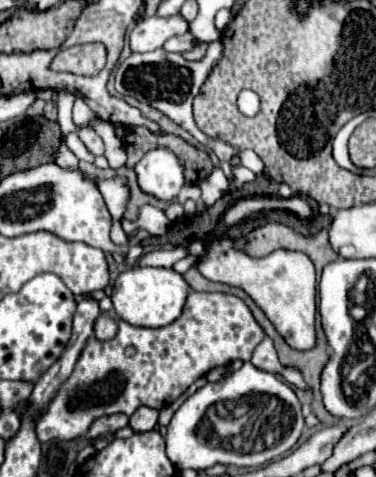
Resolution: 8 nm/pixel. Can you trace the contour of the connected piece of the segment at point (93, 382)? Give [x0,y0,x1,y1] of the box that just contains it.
[37,291,263,441]

